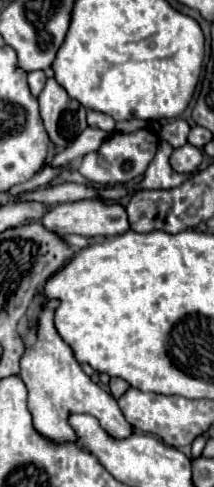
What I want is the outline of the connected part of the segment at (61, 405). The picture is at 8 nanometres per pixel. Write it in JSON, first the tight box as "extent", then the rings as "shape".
{"extent":[20,299,132,443],"shape":[[[46,299],[38,311],[36,317],[36,341],[24,349],[24,355],[20,359],[20,379],[28,387],[28,409],[34,417],[34,427],[40,431],[44,437],[64,443],[64,441],[74,441],[76,443],[76,433],[68,425],[68,415],[70,413],[88,413],[94,415],[100,425],[116,439],[124,439],[132,433],[130,423],[124,419],[116,399],[98,387],[80,367],[76,361],[72,349],[62,341],[54,327],[54,311],[58,307],[58,299]]]}

